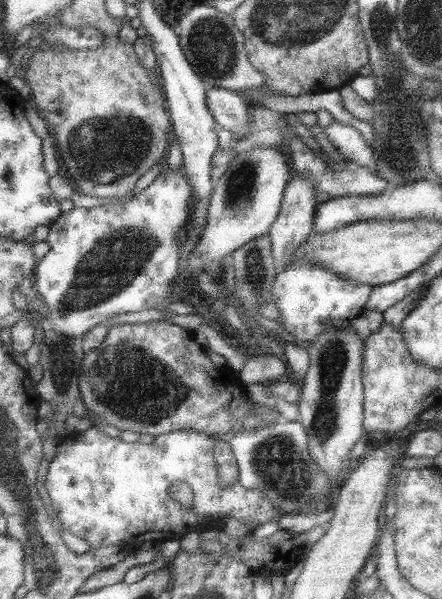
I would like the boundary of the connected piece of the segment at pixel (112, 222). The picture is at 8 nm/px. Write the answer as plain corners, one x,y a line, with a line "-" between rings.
184,165
171,171
168,167
153,181
149,188
133,198
123,198
105,206
73,208
49,225
47,242
50,250
38,261
33,274
39,298
50,312
47,325
68,338
80,338
106,320
129,312
157,309
171,314
195,314
185,302
171,297
173,286
180,272
179,240
177,230
190,222
193,214
193,189
189,184

